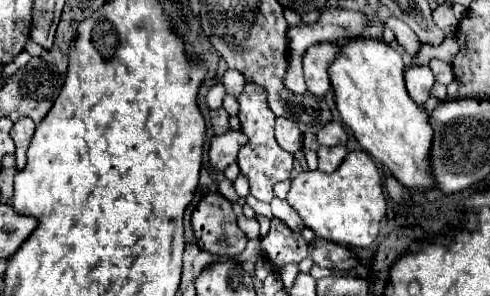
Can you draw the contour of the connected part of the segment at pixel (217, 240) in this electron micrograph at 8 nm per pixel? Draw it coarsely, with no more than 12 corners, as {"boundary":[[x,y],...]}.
{"boundary":[[203,196],[191,216],[197,246],[237,256],[247,236],[231,202]]}

